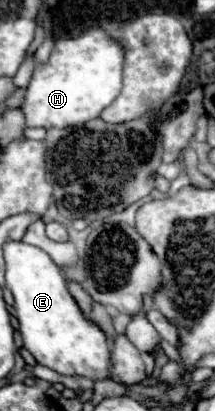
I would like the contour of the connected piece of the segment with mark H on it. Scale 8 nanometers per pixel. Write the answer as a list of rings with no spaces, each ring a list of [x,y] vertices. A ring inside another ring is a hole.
[[[85,29],[79,37],[57,37],[53,51],[43,65],[35,65],[33,77],[25,89],[25,101],[19,107],[25,115],[25,127],[43,127],[43,129],[65,129],[71,125],[81,125],[85,121],[97,119],[101,111],[115,101],[121,93],[121,73],[123,73],[123,47],[107,35],[103,29]]]

